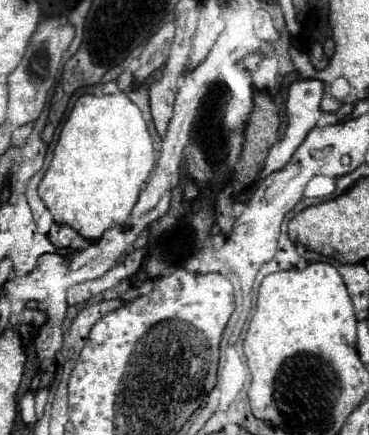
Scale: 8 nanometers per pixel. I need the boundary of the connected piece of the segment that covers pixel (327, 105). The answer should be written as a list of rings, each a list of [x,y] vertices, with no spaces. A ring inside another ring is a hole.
[[[325,93],[325,95],[323,95],[323,101],[321,101],[321,111],[325,111],[325,113],[335,113],[335,111],[339,111],[343,105],[345,105],[343,101],[337,101],[337,99],[333,99],[329,93]]]

